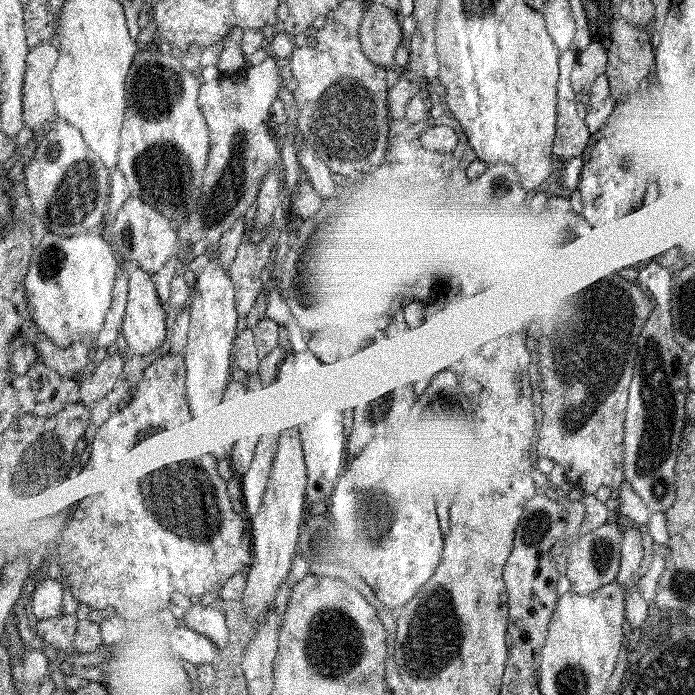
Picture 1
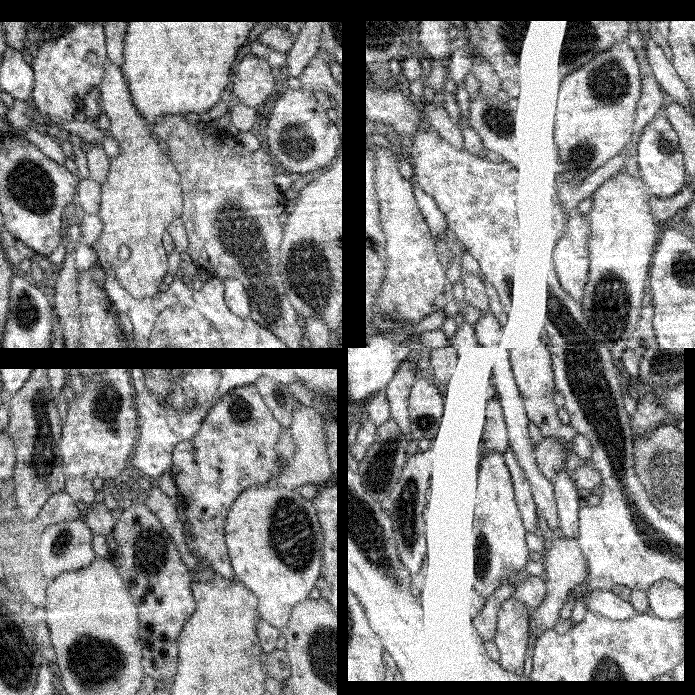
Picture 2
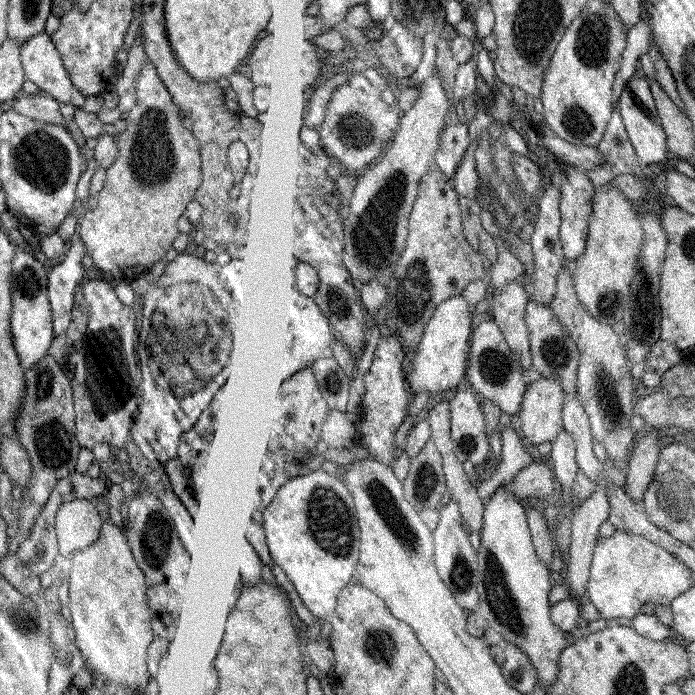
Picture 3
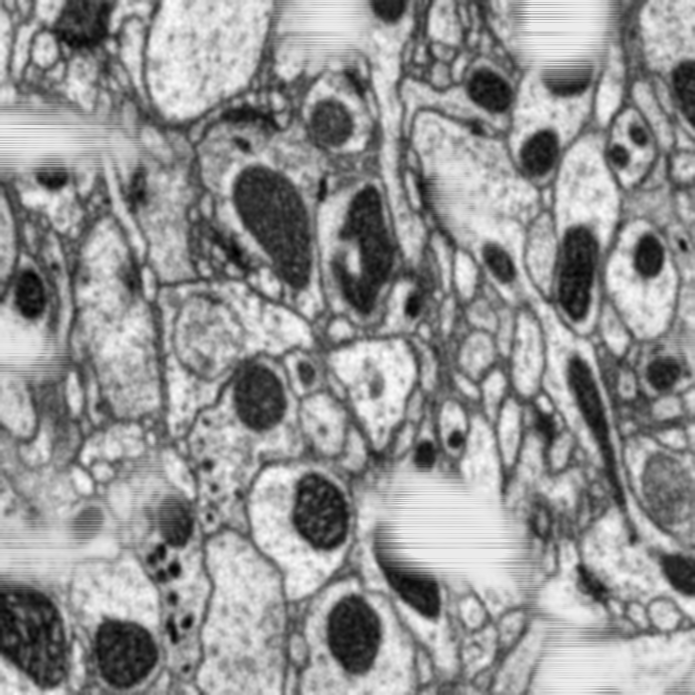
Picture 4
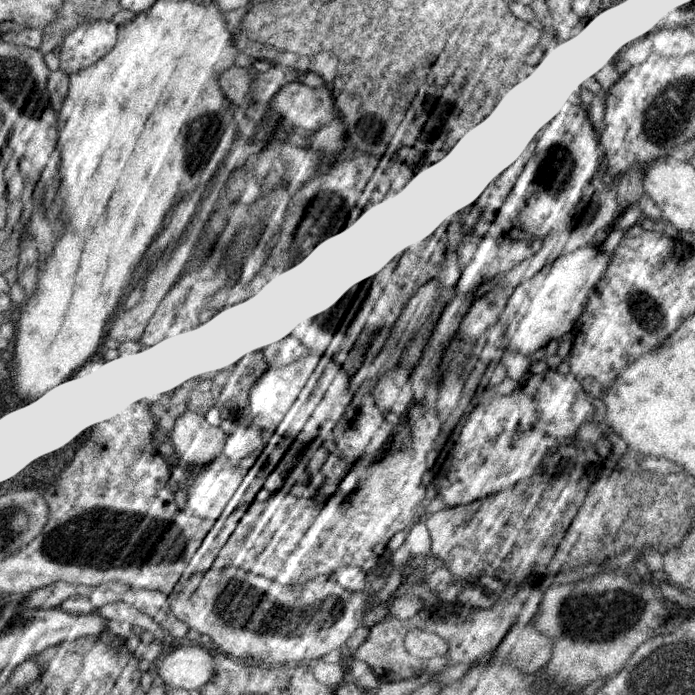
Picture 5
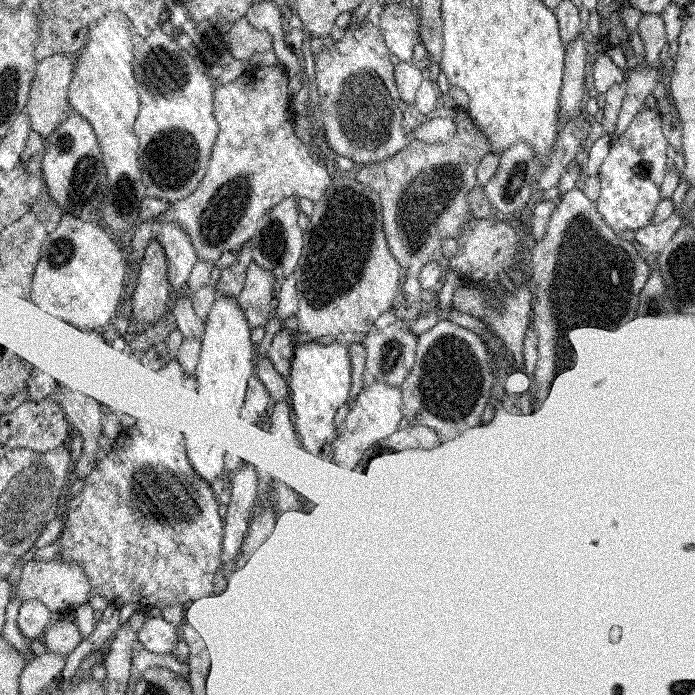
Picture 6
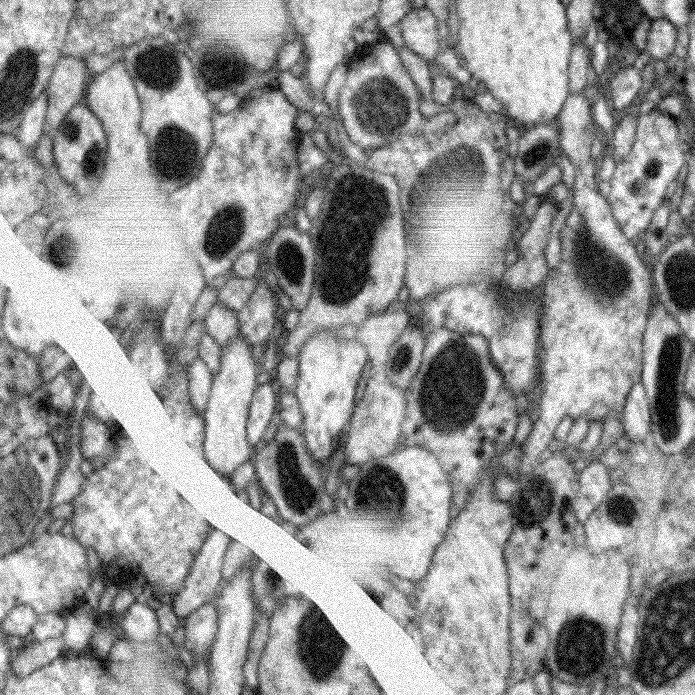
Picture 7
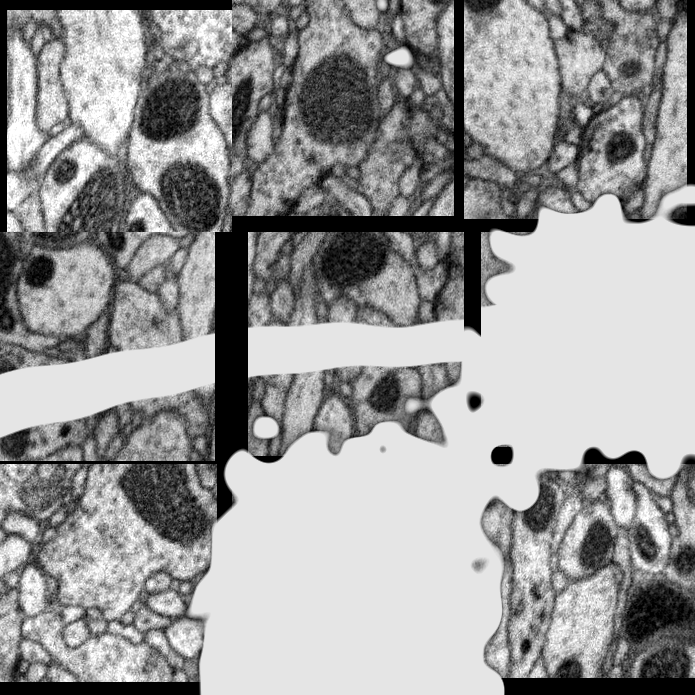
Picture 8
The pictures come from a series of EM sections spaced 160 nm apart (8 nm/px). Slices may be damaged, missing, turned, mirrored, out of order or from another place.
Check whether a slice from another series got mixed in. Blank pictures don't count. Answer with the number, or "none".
5

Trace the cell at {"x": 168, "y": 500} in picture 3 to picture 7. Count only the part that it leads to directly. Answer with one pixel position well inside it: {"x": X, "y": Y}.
{"x": 595, "y": 304}

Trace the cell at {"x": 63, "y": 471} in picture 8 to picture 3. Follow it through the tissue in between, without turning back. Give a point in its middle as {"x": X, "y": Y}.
{"x": 687, "y": 498}

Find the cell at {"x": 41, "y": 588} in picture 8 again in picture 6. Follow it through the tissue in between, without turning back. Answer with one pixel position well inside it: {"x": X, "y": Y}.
{"x": 32, "y": 615}

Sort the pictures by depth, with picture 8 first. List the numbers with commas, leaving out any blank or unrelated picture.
8, 1, 6, 7, 4, 2, 3

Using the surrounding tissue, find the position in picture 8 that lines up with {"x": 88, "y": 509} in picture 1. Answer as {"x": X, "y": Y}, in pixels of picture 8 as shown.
{"x": 74, "y": 515}

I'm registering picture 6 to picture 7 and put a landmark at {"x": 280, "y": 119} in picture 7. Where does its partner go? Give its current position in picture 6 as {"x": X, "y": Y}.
{"x": 276, "y": 107}

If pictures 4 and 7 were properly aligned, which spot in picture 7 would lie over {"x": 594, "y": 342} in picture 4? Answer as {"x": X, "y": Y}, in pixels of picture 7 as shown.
{"x": 116, "y": 328}

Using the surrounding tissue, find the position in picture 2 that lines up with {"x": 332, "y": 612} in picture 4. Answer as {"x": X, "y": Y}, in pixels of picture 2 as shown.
{"x": 311, "y": 632}

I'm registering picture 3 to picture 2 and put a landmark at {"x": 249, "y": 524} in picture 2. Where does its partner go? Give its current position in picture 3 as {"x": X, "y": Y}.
{"x": 292, "y": 508}

